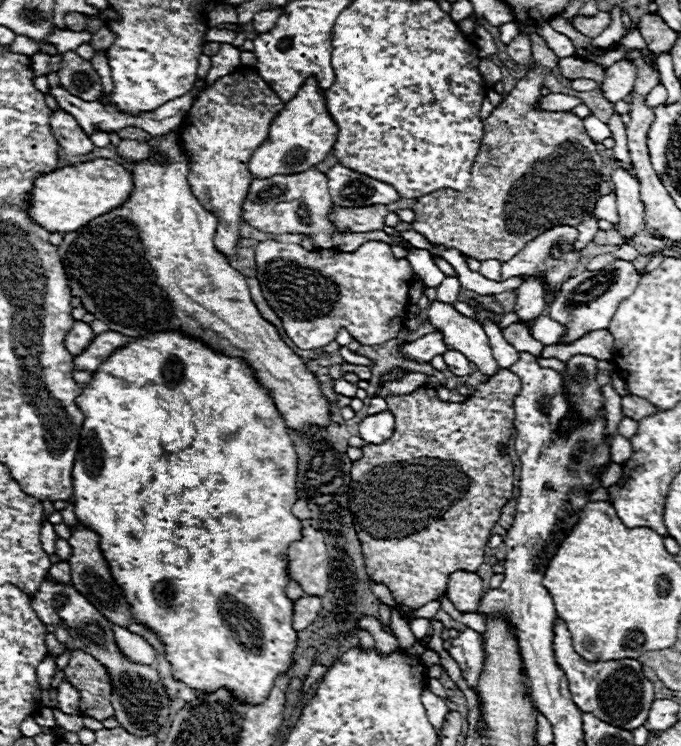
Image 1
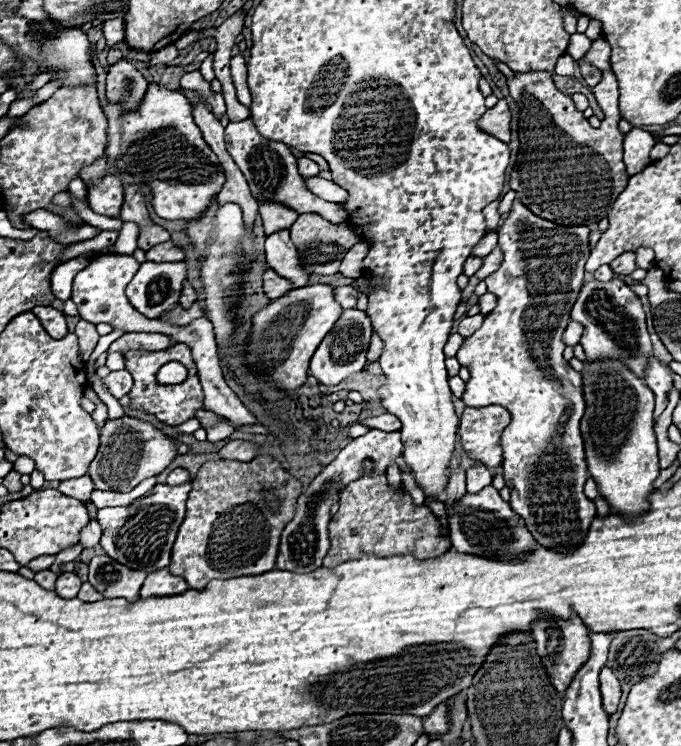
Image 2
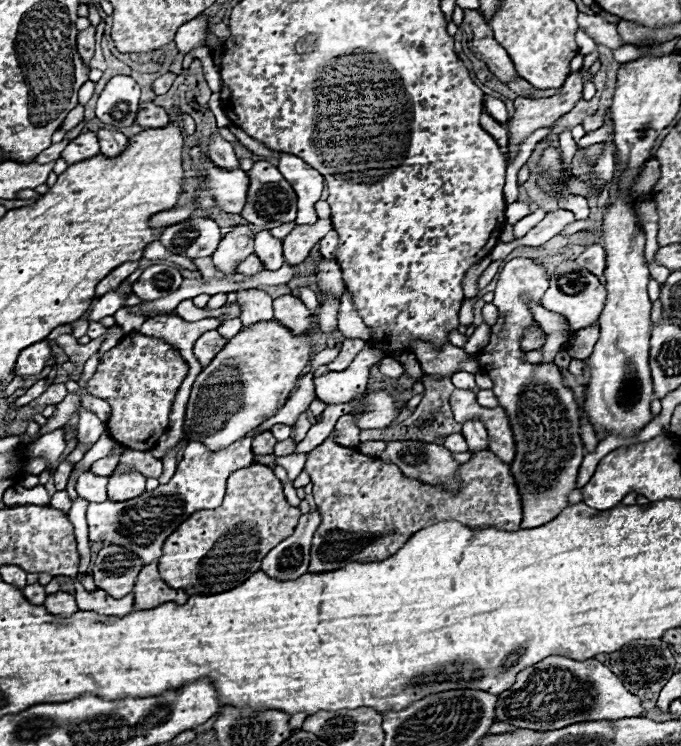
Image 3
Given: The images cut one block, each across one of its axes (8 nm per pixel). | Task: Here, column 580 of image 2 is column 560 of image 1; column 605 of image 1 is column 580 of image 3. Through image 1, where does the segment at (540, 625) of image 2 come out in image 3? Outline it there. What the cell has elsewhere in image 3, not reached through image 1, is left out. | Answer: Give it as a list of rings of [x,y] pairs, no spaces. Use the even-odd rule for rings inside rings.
[[[550,656],[540,664],[516,674],[516,682],[498,694],[496,720],[516,728],[556,730],[584,720],[620,720],[642,714],[642,702],[630,694],[622,682],[596,658],[576,662],[564,656]]]

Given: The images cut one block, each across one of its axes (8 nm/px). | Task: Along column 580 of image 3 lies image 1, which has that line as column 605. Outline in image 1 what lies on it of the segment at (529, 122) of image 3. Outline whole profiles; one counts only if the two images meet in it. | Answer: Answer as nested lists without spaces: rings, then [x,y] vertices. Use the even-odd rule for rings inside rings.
[[[618,60],[606,68],[601,90],[610,102],[626,100],[634,88],[636,66],[630,60]]]

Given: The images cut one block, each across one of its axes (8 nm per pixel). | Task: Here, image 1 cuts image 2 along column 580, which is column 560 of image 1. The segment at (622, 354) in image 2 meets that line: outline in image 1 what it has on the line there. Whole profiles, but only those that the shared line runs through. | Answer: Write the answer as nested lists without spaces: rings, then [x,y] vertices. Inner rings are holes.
[[[614,260],[608,268],[602,270],[586,270],[570,280],[566,280],[560,288],[560,292],[548,300],[548,316],[556,322],[560,322],[566,328],[566,334],[560,338],[558,344],[572,344],[574,340],[586,336],[594,330],[606,330],[610,326],[610,320],[622,300],[626,300],[634,290],[644,272],[636,272],[630,262]]]

